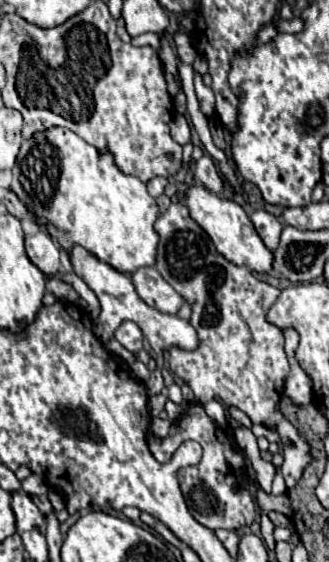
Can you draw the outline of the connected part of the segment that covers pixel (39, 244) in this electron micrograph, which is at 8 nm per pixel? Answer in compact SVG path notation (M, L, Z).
M42 231L26 237L26 253L28 253L30 261L48 277L58 273L62 267L58 245Z

